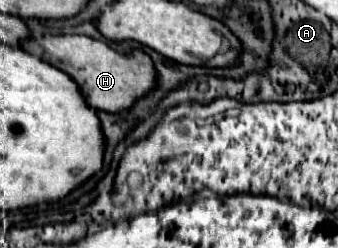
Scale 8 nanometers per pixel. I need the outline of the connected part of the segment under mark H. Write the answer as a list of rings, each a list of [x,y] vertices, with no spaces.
[[[69,34],[69,36],[37,36],[35,40],[29,40],[23,44],[27,52],[31,48],[39,48],[39,54],[45,62],[61,68],[67,72],[83,90],[87,96],[87,102],[105,112],[125,112],[129,110],[139,98],[147,96],[157,86],[157,70],[153,66],[153,60],[137,50],[129,56],[123,56],[109,48],[105,42],[93,40],[89,36]]]

